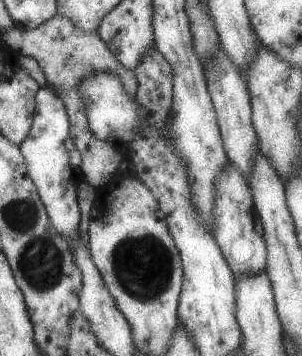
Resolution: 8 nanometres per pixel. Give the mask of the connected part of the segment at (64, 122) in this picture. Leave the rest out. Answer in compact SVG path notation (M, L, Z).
M42 86L36 91L34 101L32 125L24 141L17 146L52 227L69 244L72 239L78 237L80 210L76 203L76 189L83 182L82 172L78 168L81 155L72 143L68 116L62 99L50 86Z

